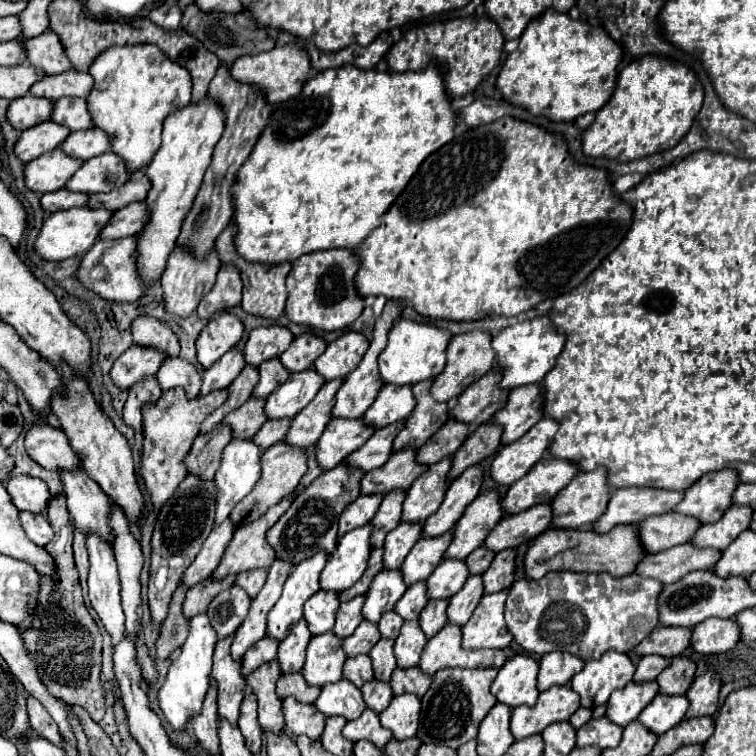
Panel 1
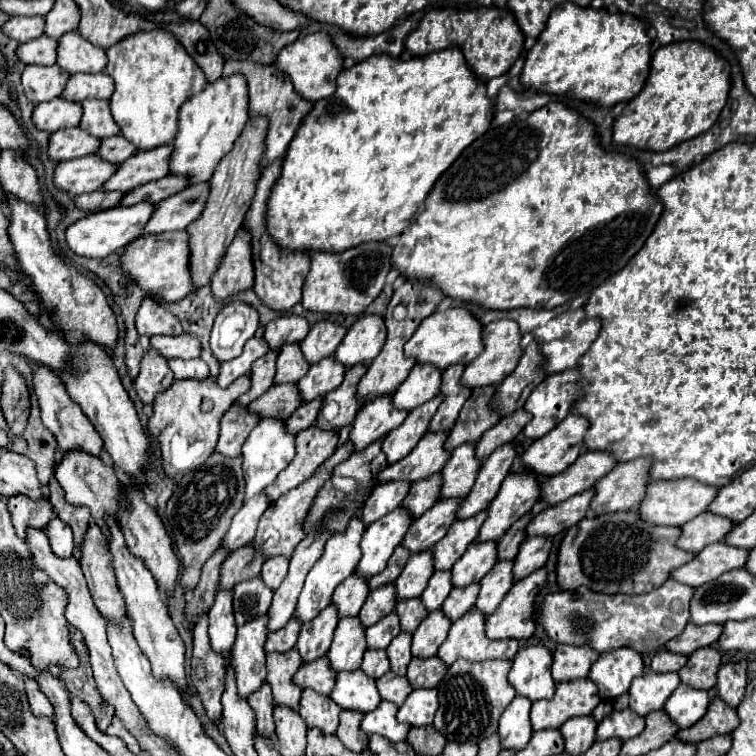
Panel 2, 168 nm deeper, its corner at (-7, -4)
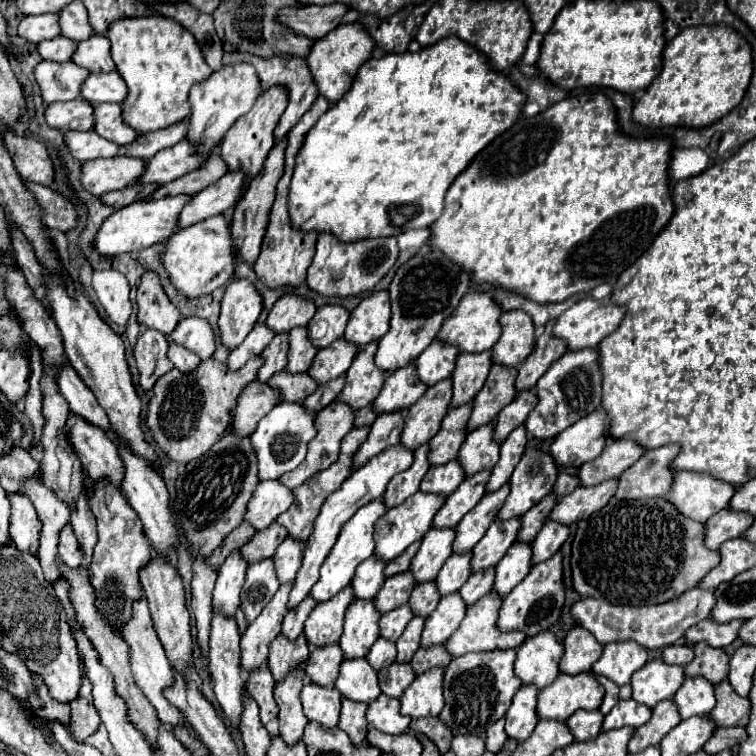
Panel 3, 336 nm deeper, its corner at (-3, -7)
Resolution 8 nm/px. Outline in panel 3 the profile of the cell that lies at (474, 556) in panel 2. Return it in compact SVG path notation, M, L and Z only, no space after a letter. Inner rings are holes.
M521 517L519 519L495 519L485 533L485 537L473 547L473 571L487 569L499 563L507 549L517 541L517 533L521 529Z

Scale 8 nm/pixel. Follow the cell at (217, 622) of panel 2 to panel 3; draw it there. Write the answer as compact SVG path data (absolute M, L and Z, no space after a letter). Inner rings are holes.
M237 549L219 567L217 585L213 591L213 609L215 611L221 611L225 615L235 615L235 611L239 607L239 593L245 583L247 565L249 563L243 559L241 551Z

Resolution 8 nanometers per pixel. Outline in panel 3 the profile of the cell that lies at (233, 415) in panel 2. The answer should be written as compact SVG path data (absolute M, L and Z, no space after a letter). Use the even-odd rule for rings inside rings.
M251 381L241 393L233 417L233 431L237 435L251 435L263 415L267 415L279 403L279 391L267 383Z

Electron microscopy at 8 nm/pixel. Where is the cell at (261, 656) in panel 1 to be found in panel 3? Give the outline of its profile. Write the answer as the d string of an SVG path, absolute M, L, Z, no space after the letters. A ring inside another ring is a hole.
M307 595L305 601L303 601L299 607L295 607L295 609L291 609L291 611L287 613L287 617L285 617L285 621L283 621L283 631L281 631L281 633L283 633L287 639L297 639L297 637L303 633L303 623L305 623L307 615L309 615L315 607L317 607L317 601L315 601L311 595Z

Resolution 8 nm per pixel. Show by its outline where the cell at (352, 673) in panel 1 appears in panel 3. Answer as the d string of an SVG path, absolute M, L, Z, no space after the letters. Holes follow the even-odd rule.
M379 637L379 639L373 643L373 647L371 647L369 655L367 655L367 661L371 663L373 669L381 671L381 669L389 667L389 665L395 661L395 657L397 657L397 647L395 647L395 643L389 641L389 639Z

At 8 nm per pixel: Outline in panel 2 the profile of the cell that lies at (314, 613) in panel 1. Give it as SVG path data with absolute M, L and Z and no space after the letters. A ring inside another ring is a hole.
M351 574L347 580L343 580L333 596L331 596L331 604L337 608L339 618L347 618L347 616L357 616L365 598L369 594L367 588L367 580L359 578L357 574Z

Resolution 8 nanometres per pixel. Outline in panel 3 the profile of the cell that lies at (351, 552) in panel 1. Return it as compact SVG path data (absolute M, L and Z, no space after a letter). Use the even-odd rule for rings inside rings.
M415 493L411 495L405 503L393 507L383 519L379 519L375 525L374 539L377 541L377 547L375 547L375 555L383 561L391 561L395 559L399 553L403 553L411 543L415 541L421 541L423 535L431 529L431 519L435 517L435 511L437 507L443 505L443 495L431 495L431 493Z

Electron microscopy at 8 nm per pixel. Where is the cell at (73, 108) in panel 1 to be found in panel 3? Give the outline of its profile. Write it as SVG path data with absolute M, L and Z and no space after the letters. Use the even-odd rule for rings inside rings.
M97 103L95 105L95 131L97 135L117 145L133 143L139 137L137 131L131 131L131 127L123 123L119 103Z

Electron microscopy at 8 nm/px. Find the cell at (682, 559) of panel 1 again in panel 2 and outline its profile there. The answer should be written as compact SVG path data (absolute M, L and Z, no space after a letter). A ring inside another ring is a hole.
M713 542L707 548L703 548L695 558L681 568L675 568L671 572L673 580L679 580L681 584L687 584L691 588L703 586L705 582L715 580L723 572L729 572L733 568L743 568L747 560L747 550L727 546L725 542Z

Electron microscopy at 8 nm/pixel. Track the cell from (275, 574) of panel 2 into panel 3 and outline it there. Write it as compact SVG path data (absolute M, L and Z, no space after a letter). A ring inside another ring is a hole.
M287 537L275 553L275 569L277 569L277 577L281 583L287 583L291 579L295 579L295 571L299 571L299 563L303 561L303 549L305 549L307 541L297 541Z

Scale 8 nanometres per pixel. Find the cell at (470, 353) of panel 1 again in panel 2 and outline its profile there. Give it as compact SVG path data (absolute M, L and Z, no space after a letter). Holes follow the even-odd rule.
M497 320L497 322L491 322L487 326L483 326L483 352L465 366L461 384L465 388L473 390L477 386L481 388L481 386L493 386L493 384L503 382L515 370L521 352L523 352L521 350L521 332L519 332L517 322Z

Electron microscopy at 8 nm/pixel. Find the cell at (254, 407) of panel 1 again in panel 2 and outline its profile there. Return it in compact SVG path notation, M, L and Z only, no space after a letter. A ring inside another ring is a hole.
M275 384L263 396L253 400L247 408L261 420L277 418L287 420L301 406L297 384Z

